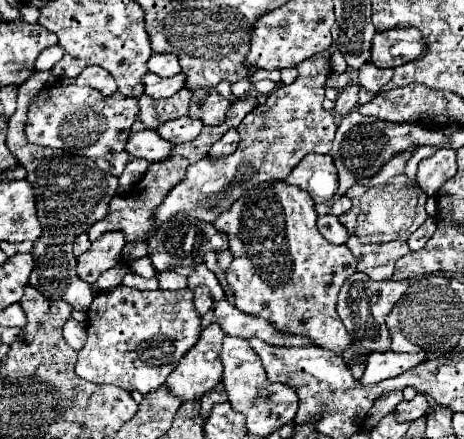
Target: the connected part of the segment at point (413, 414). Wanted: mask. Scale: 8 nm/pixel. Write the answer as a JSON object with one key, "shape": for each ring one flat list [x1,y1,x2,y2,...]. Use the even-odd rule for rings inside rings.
{"shape":[[416,394,414,400,400,402,396,406,396,414,394,416,396,416,398,422,412,422,412,420,418,420,420,416,424,416,426,410,428,410,428,396]]}

